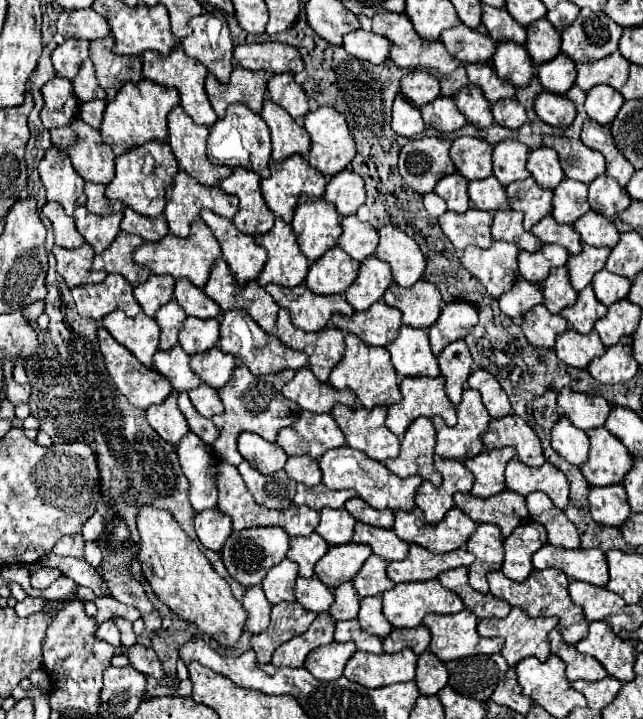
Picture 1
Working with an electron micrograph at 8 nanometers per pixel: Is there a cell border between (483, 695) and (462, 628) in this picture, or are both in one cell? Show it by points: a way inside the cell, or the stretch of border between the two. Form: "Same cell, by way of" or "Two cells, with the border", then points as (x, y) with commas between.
Two cells, with the border (445, 664), (448, 661), (463, 659), (464, 657), (493, 655), (496, 653), (500, 653)

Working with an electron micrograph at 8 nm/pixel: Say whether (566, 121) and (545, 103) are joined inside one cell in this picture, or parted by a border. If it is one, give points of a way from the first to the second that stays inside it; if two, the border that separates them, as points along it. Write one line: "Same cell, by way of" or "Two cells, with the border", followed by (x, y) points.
Same cell, by way of (560, 116)

